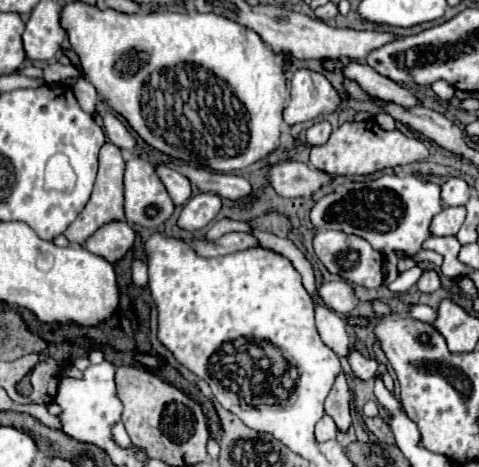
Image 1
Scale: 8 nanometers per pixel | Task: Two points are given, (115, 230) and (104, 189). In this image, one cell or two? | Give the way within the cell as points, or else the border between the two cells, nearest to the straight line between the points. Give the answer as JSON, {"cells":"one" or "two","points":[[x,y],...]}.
{"cells":"two","points":[[81,244],[102,225],[110,221],[125,220]]}

